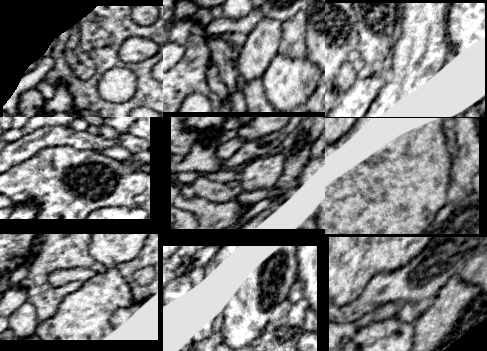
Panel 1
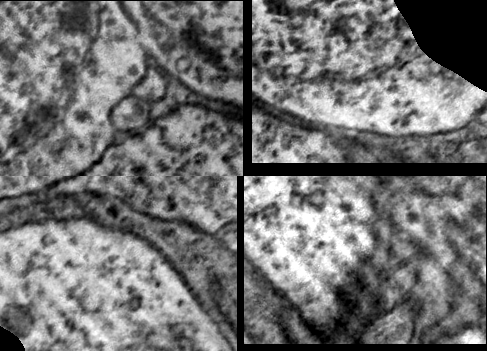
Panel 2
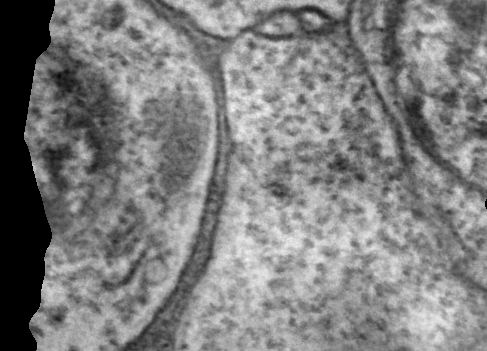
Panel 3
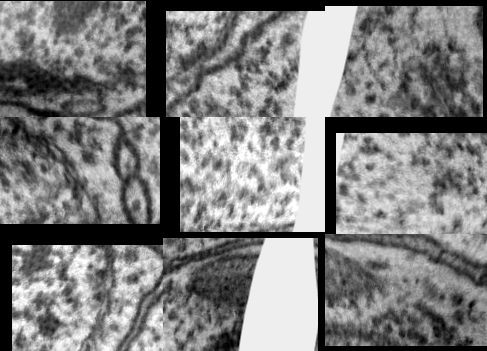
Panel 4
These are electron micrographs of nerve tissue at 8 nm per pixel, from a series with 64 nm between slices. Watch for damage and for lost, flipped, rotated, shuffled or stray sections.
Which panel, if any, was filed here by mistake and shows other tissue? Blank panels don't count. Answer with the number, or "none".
1

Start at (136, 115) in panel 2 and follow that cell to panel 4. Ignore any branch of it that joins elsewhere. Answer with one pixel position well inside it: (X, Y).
(136, 201)

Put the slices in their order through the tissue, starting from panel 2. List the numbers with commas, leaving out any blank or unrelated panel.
2, 3, 4

